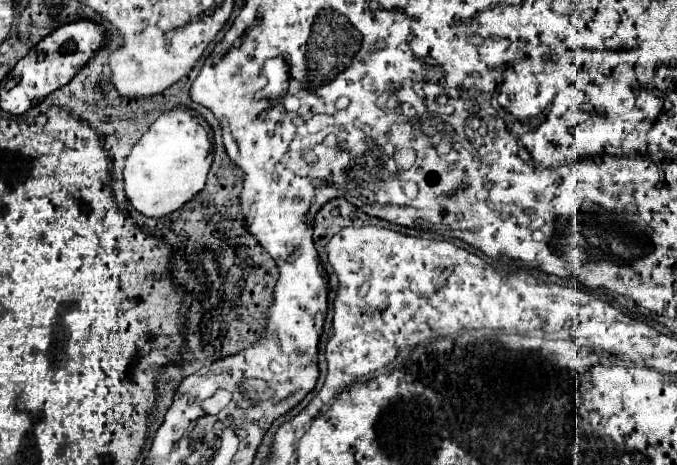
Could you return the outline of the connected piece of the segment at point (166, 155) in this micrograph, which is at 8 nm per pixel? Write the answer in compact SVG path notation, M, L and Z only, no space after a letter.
M177 106L161 114L131 146L123 168L125 196L143 216L167 216L179 210L205 186L207 172L213 162L213 144L207 128L199 120L203 120L203 116L193 108Z

